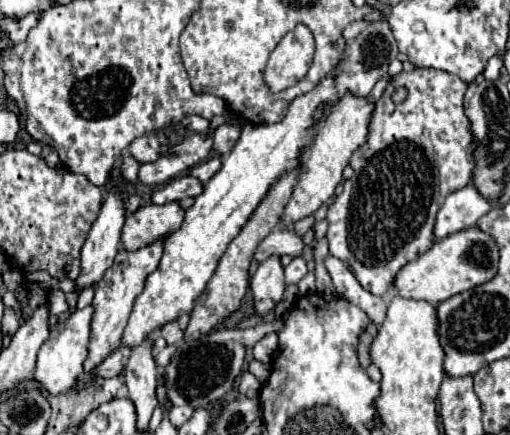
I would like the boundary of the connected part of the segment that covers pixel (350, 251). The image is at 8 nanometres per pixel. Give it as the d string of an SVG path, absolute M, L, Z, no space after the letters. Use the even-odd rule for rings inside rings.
M414 69L410 73L400 71L390 79L388 87L384 89L382 97L376 103L370 121L368 141L360 149L356 149L350 159L354 175L348 181L344 181L342 193L336 197L336 203L332 203L328 209L326 219L330 227L326 239L330 245L330 255L348 263L358 283L374 295L384 295L392 287L396 273L408 261L418 259L422 253L426 253L432 247L432 243L436 241L434 221L440 205L452 191L458 191L472 181L473 153L478 143L474 141L474 135L470 131L470 121L462 107L462 97L466 93L466 87L468 85L458 75L446 71L436 71L436 69ZM396 87L408 89L408 99L402 105L396 105L390 99Z

